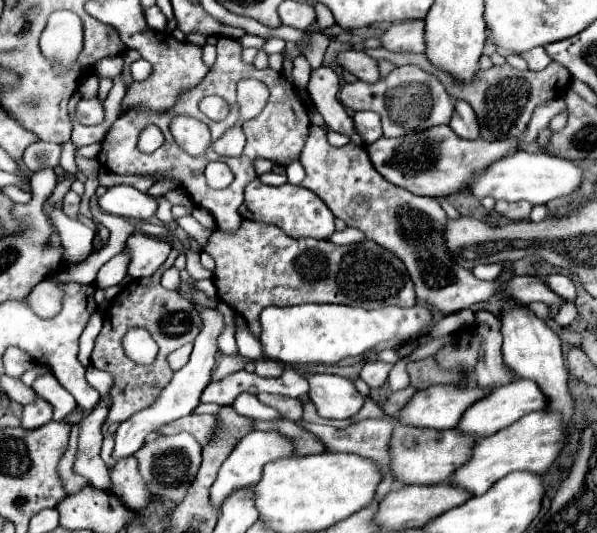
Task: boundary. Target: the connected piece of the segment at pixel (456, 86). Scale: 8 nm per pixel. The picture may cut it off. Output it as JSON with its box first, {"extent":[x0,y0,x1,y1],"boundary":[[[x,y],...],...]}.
{"extent":[365,47,571,139],"boundary":[[[379,47],[379,49],[365,49],[365,51],[371,53],[371,57],[375,57],[377,61],[389,61],[395,67],[417,65],[423,71],[433,73],[445,85],[445,89],[447,89],[447,93],[451,97],[463,99],[469,105],[473,105],[473,111],[477,113],[477,119],[479,119],[479,125],[481,125],[483,139],[509,139],[509,137],[517,137],[519,133],[523,133],[527,129],[533,109],[539,103],[547,101],[547,99],[553,99],[557,95],[565,95],[565,91],[567,91],[567,87],[571,83],[569,71],[563,65],[555,63],[555,61],[549,63],[543,71],[537,71],[537,73],[535,71],[517,71],[511,65],[491,67],[489,71],[479,71],[469,85],[463,85],[463,83],[453,81],[443,71],[439,73],[439,69],[435,69],[423,53],[421,55],[415,55],[415,53],[391,53],[391,51],[383,49],[383,47]]]}

